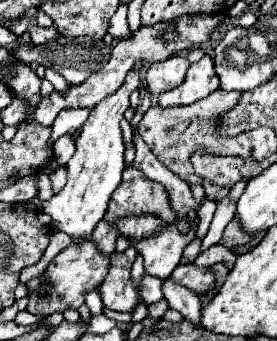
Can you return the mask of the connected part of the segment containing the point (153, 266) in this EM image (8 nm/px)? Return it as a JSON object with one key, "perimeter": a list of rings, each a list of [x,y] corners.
{"perimeter":[[[167,224],[167,228],[155,232],[155,236],[139,242],[139,252],[143,254],[145,266],[147,266],[147,274],[155,276],[155,278],[169,278],[171,270],[181,262],[181,254],[183,248],[187,246],[187,242],[191,242],[193,232],[189,230],[189,234],[181,234],[177,232],[175,224]]]}

